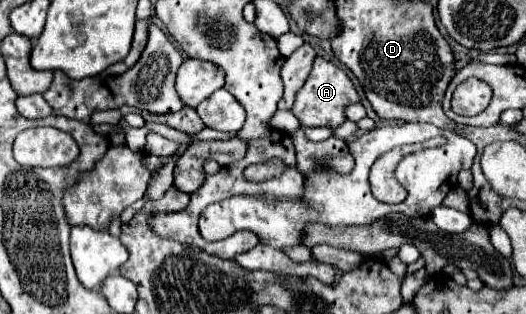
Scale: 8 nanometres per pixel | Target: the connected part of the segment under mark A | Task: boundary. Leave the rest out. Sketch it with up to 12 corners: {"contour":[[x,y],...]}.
{"contour":[[315,57],[293,115],[305,127],[339,127],[359,103],[347,73]]}

